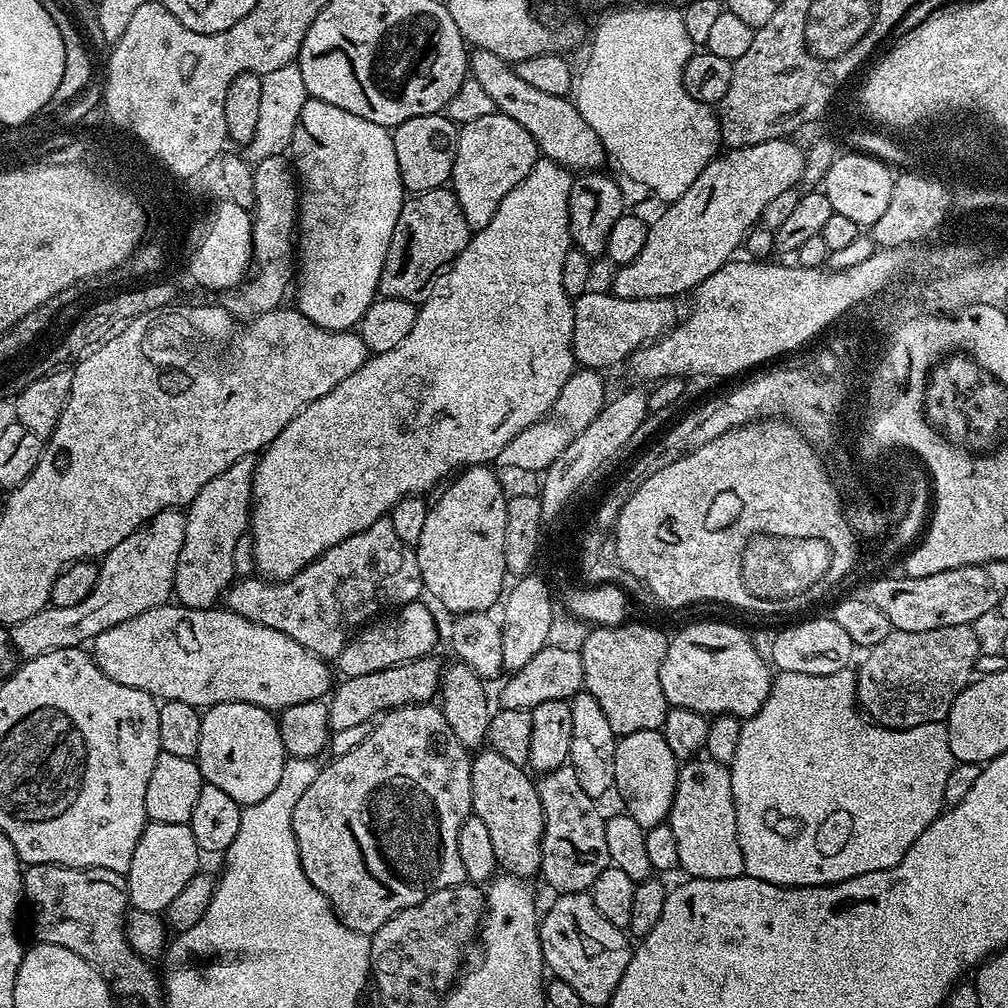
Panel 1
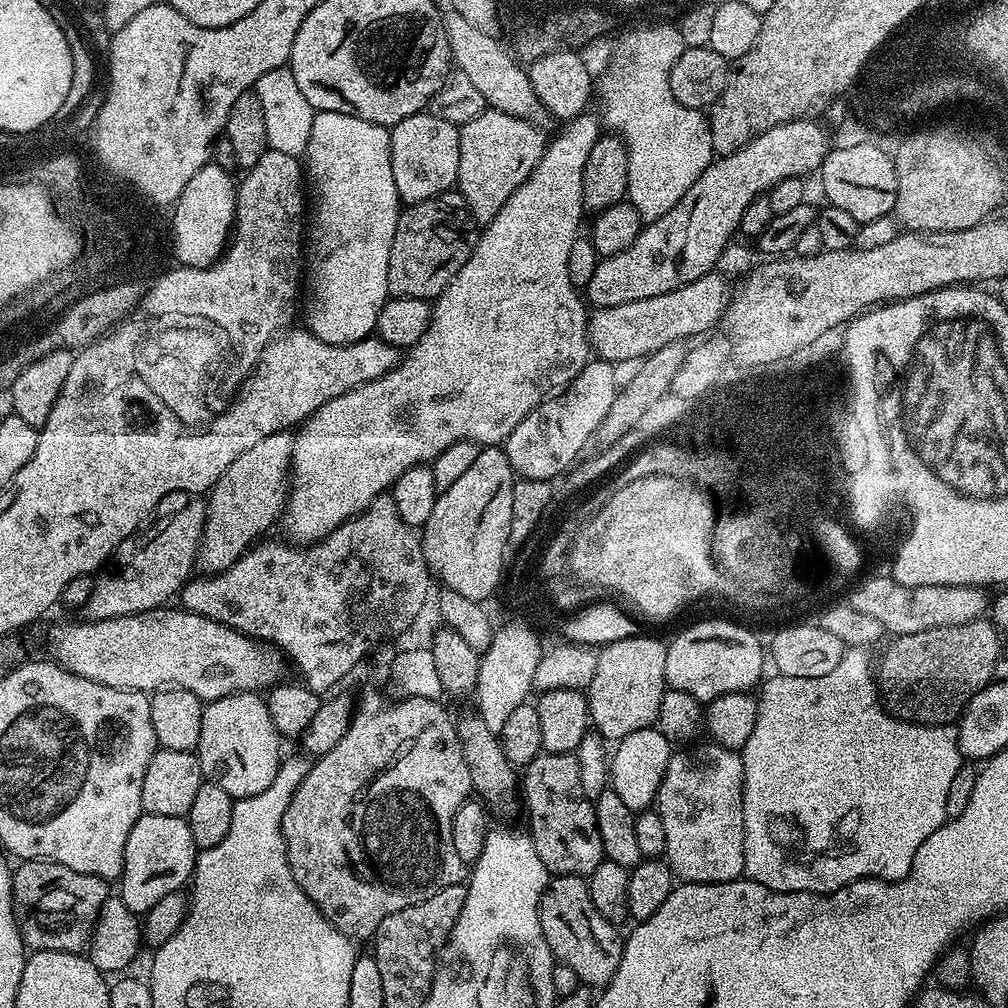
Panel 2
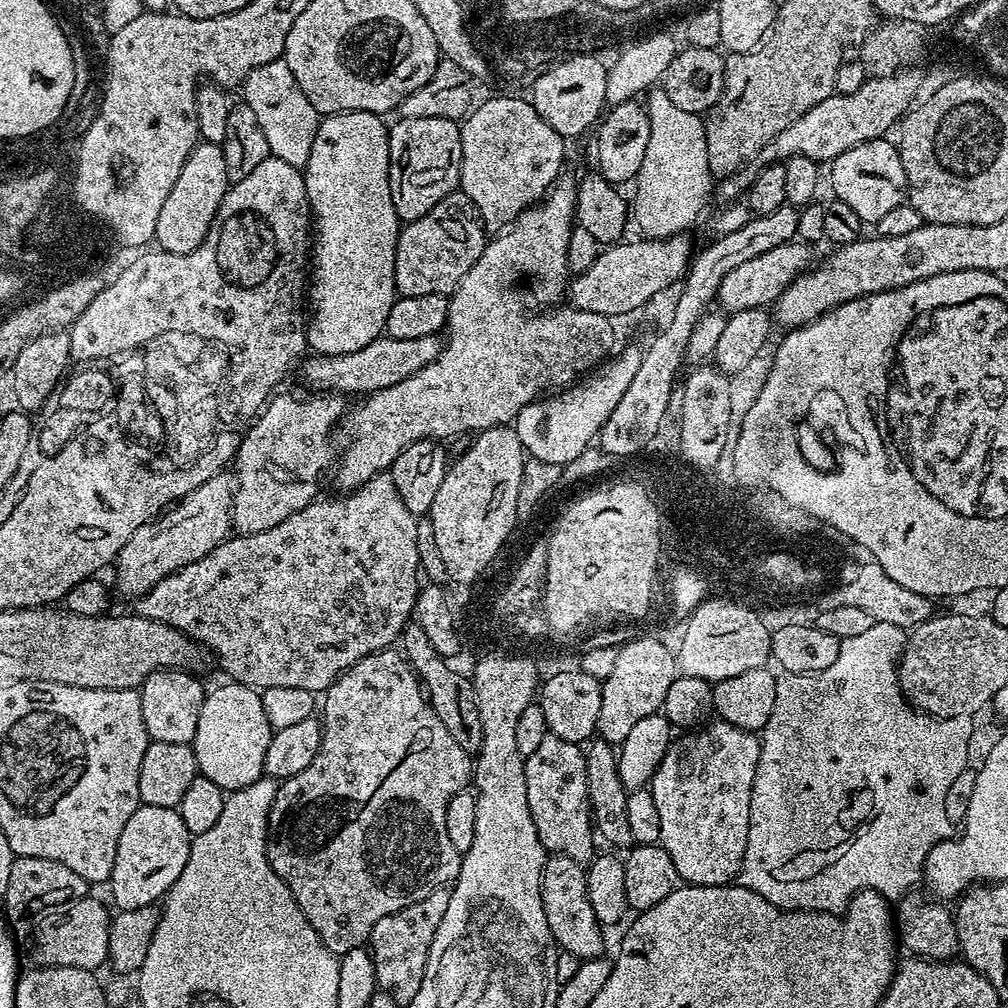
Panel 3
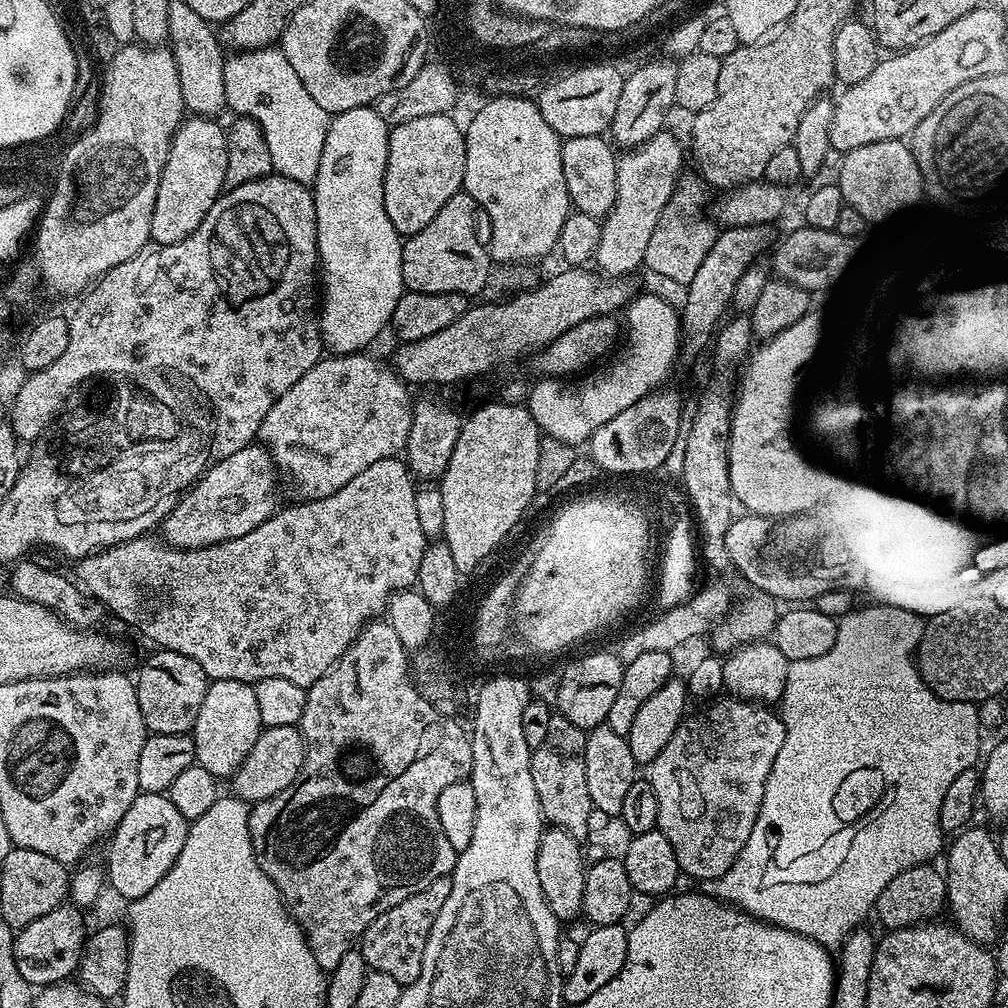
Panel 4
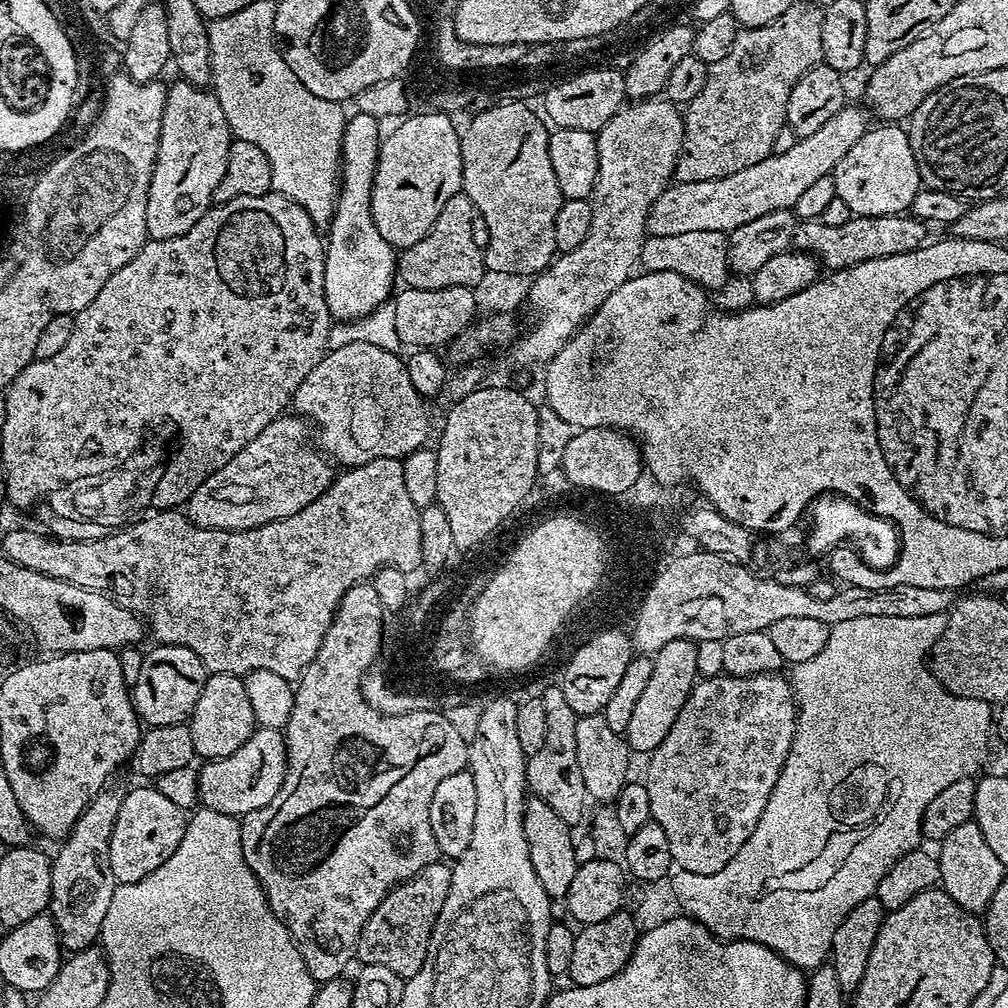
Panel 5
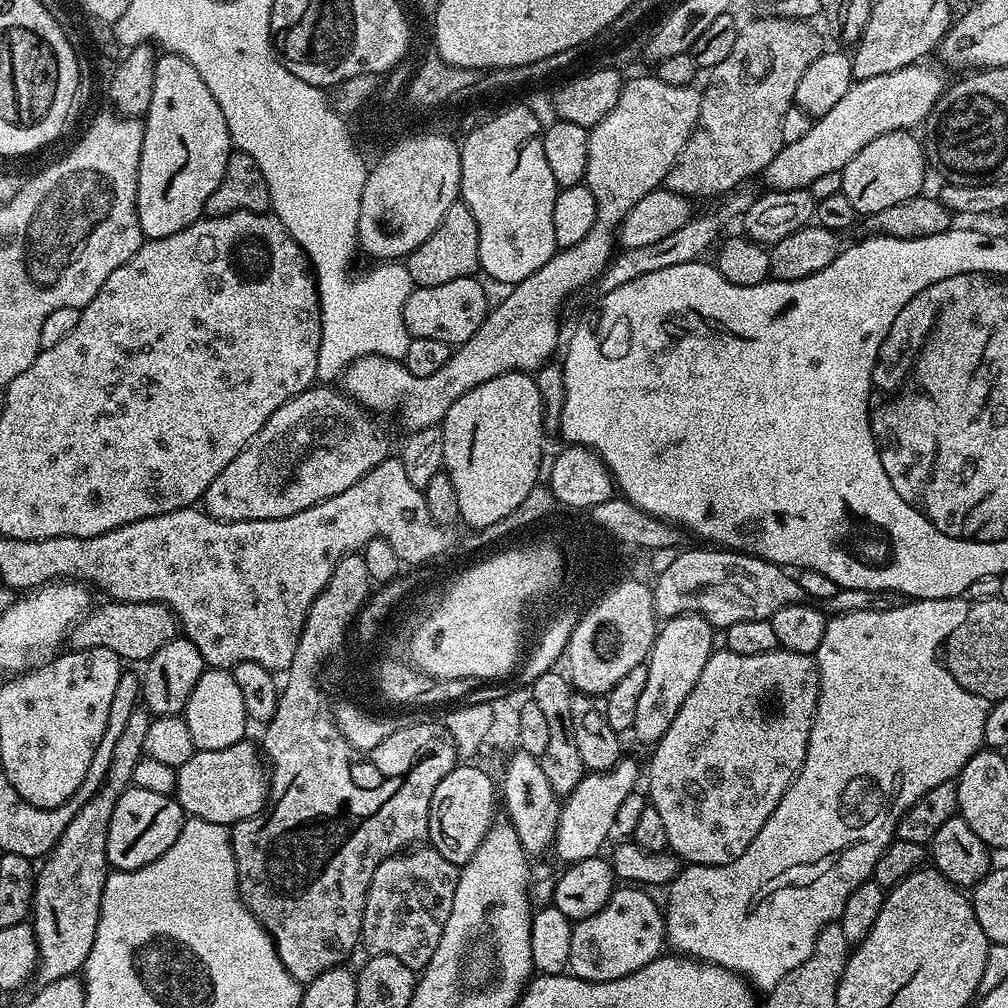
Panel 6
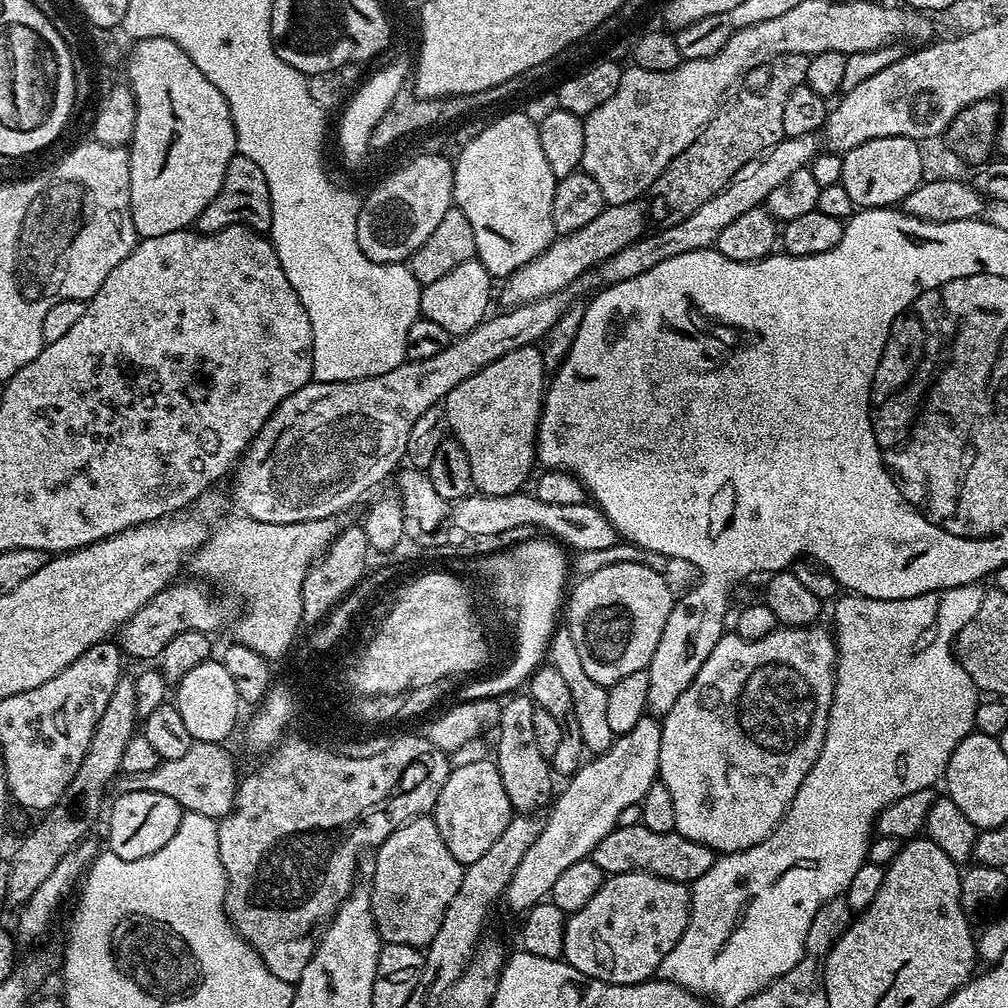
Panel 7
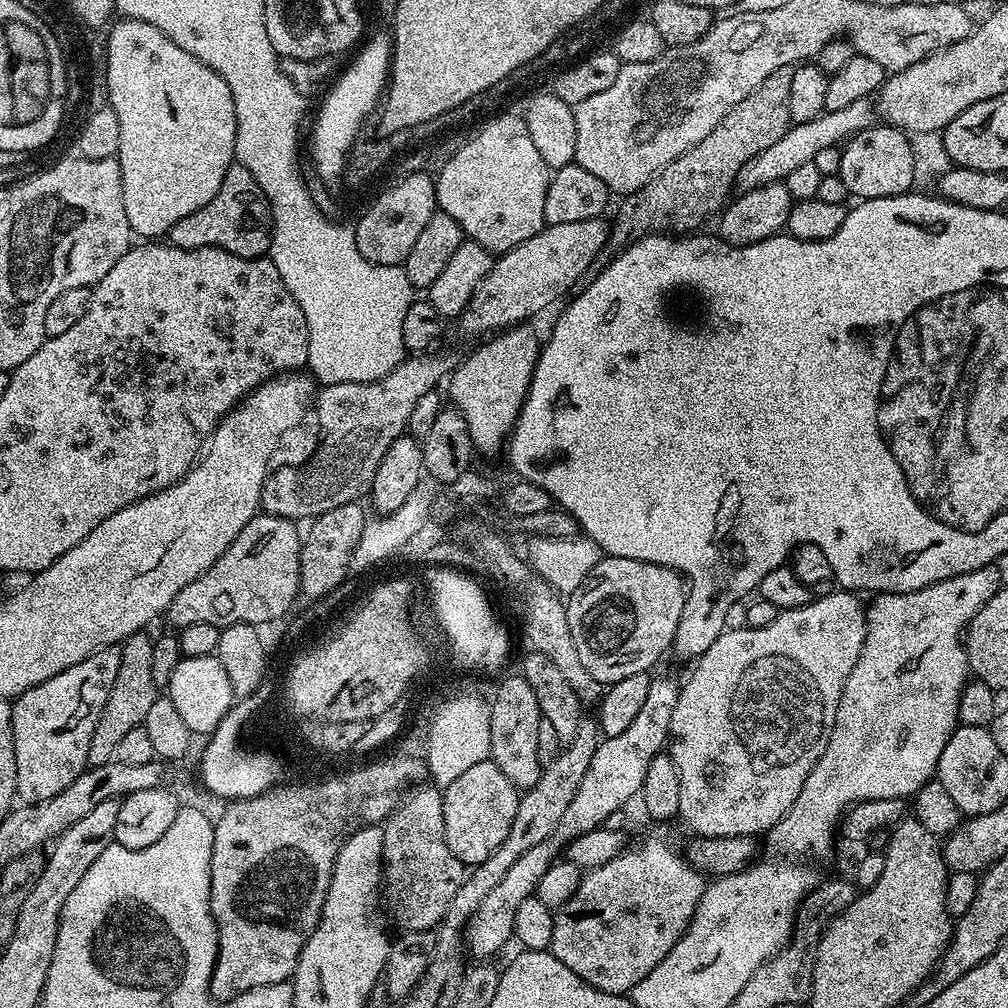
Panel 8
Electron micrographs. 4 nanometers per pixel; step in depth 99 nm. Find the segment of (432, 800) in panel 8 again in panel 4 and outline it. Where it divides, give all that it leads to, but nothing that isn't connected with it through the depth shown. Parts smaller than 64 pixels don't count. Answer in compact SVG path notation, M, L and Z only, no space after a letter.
M451 876L437 878L430 882L430 886L426 886L426 890L410 894L410 898L398 902L398 906L390 906L386 914L378 914L378 918L370 922L370 926L360 938L358 950L371 971L390 974L390 978L394 978L394 982L402 986L415 982L418 974L422 974L422 958L426 954L430 930L434 930L434 922L442 911L446 898L450 898L451 885Z

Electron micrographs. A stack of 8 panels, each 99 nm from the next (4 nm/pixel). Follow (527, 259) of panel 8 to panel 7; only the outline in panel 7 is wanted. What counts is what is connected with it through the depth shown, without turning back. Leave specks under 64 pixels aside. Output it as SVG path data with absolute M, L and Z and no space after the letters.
M631 200L625 204L609 203L602 210L602 214L598 214L594 222L582 226L582 230L574 230L565 236L557 235L550 247L542 250L542 254L538 254L530 262L526 262L526 266L507 276L501 283L504 285L501 288L499 285L498 300L501 300L504 306L515 306L546 298L548 294L570 286L570 282L577 280L582 273L593 271L603 260L618 254L618 250L626 250L626 246L639 240L649 227L648 216L642 205L640 200Z

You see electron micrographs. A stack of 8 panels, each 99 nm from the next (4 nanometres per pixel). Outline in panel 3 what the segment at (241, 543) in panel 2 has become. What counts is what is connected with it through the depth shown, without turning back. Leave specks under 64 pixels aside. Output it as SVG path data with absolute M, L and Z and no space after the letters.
M304 394L290 395L288 397L280 397L275 395L268 405L270 410L268 415L261 414L254 422L247 433L244 434L244 440L240 448L236 450L236 458L234 461L234 491L232 493L232 527L241 536L250 534L258 534L262 530L270 530L270 526L278 526L278 522L282 522L285 518L290 518L290 514L298 514L298 510L302 510L307 504L311 504L313 500L321 495L320 483L324 480L324 475L331 473L334 468L334 456L332 460L332 427L341 423L342 417L345 415L344 408L345 397L340 394L308 394L312 396L304 396Z

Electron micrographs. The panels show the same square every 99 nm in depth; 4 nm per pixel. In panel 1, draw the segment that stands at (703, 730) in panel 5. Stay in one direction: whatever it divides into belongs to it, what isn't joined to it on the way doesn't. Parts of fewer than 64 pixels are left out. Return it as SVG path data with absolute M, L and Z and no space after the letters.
M693 758L681 763L674 802L666 823L674 832L678 868L680 872L685 872L685 877L721 880L744 875L742 850L738 846L732 773L725 765L707 758Z

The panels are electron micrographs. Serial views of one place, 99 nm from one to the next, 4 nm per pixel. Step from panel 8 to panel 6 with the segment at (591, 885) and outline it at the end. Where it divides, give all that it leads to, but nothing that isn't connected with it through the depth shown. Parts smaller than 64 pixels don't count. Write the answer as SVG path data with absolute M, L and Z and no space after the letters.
M640 886L617 887L598 914L573 923L568 963L571 975L578 980L617 980L642 970L642 966L665 951L662 908L648 892L651 891Z

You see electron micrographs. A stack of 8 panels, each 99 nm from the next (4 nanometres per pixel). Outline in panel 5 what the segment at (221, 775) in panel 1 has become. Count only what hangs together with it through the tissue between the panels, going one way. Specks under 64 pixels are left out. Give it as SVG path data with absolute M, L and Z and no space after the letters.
M209 675L198 698L198 706L192 712L190 727L197 757L209 761L234 754L234 750L238 750L238 746L242 746L242 742L246 742L258 727L254 710L250 710L250 701L246 699L243 679L239 676Z

